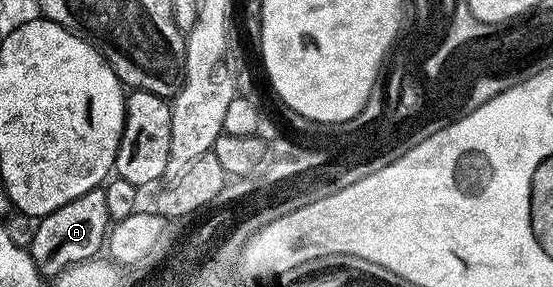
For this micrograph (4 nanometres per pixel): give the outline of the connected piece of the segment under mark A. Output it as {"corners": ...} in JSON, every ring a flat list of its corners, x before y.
{"corners":[[105,189,89,190,84,192,84,196,76,196,76,200,56,208,56,212,37,219,35,226,38,227,35,228,30,242,28,241,28,249,35,260,70,258,66,260,71,263,87,262,101,251,98,250,101,246,103,249,111,225]]}

